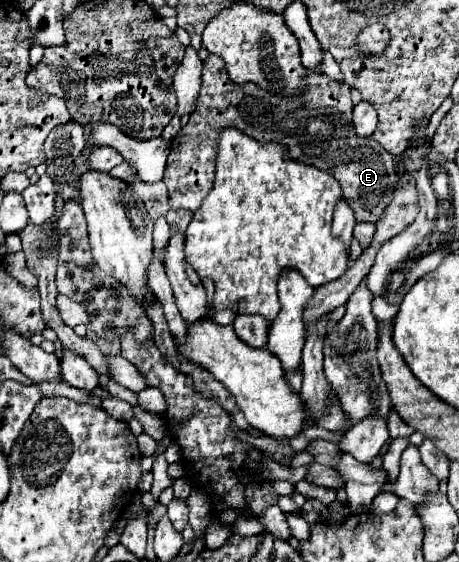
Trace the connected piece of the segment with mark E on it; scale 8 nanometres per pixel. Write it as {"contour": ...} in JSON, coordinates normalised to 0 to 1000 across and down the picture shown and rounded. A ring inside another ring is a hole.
{"contour":[[[458,98],[444,112],[440,162],[427,198],[414,205],[410,222],[397,226],[370,254],[366,297],[357,308],[370,372],[410,372],[423,379],[436,368],[453,336],[462,336],[479,230],[514,226],[566,254],[610,254],[623,265],[627,283],[680,294],[732,315],[754,358],[776,379],[776,393],[819,397],[845,368],[845,358],[854,358],[854,336],[863,333],[863,279],[841,265],[828,265],[810,244],[776,244],[767,230],[767,180],[758,151],[680,126],[667,144],[671,158],[658,173],[597,173],[558,151],[505,148],[488,123],[488,109]],[[715,194],[723,194],[723,208],[715,208]]]}

